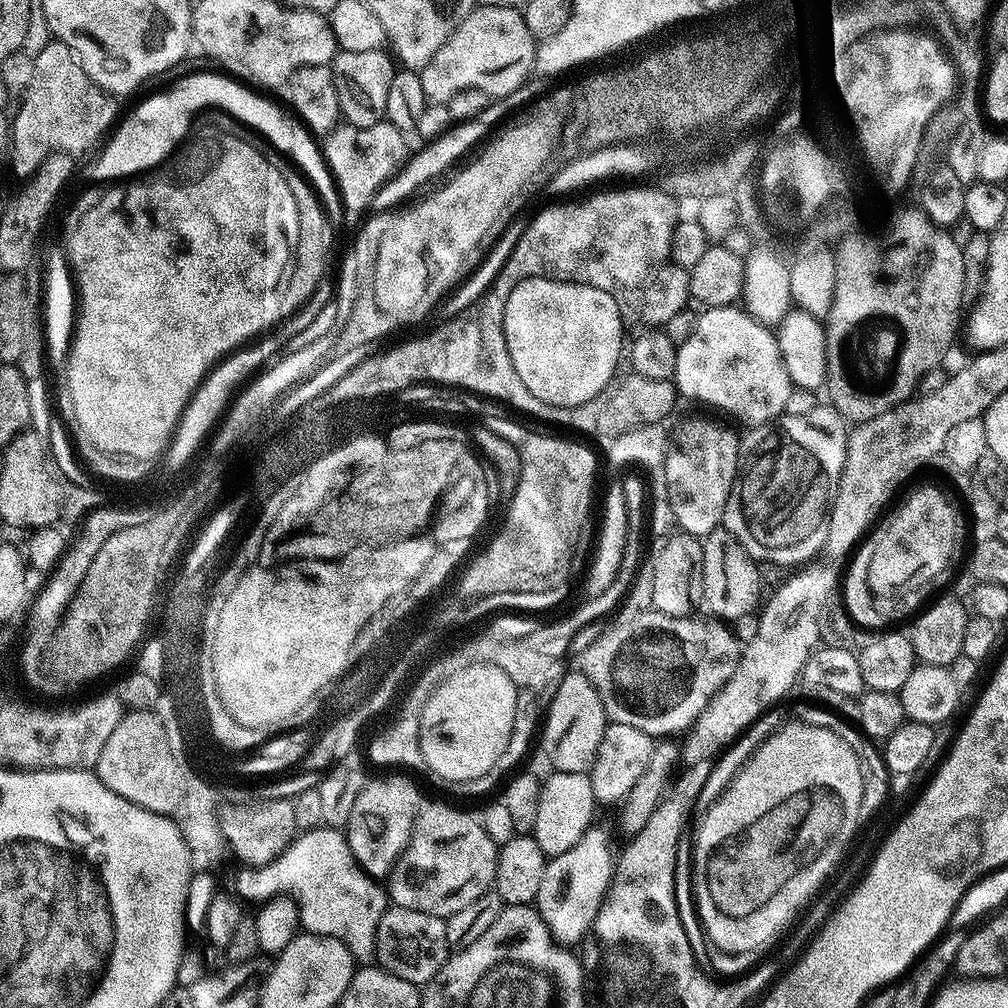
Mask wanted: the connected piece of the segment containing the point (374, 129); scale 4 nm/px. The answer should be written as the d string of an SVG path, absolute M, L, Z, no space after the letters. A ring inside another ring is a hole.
M347 122L337 123L323 137L322 151L332 178L336 182L342 208L348 212L360 212L371 205L372 196L403 166L410 156L405 133L387 122L374 126L354 126Z

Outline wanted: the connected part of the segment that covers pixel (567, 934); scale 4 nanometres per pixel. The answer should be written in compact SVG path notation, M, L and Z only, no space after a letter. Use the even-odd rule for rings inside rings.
M598 826L588 828L586 834L582 834L582 838L578 838L578 842L574 846L570 846L570 850L566 850L566 854L551 857L542 874L542 882L538 886L538 894L534 901L536 913L548 927L552 939L561 946L576 946L572 944L578 943L584 935L587 937L591 933L592 924L596 921L604 895L612 884L614 848L612 852L611 846L608 845L607 834L598 828Z

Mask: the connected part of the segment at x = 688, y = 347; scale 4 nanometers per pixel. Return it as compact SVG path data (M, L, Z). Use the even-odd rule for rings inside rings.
M729 306L712 308L705 307L696 318L696 325L690 334L690 338L686 338L686 342L679 344L676 350L676 375L674 383L676 391L681 397L689 396L692 400L701 400L704 404L709 404L712 408L717 408L720 412L725 412L728 416L733 416L736 420L741 420L742 423L748 424L744 426L755 426L758 424L769 424L770 421L775 420L777 416L785 415L788 404L788 399L791 398L792 392L794 393L794 385L790 374L786 374L786 366L782 362L782 354L778 350L778 342L776 341L776 333L767 324L759 324L753 316L748 315L740 306Z

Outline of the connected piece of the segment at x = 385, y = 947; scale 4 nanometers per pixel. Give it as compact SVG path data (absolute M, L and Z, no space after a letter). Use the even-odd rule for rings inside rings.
M390 906L378 922L375 963L398 978L406 978L406 982L417 986L427 984L448 961L450 949L446 938L447 925L445 917L422 914L422 910Z

